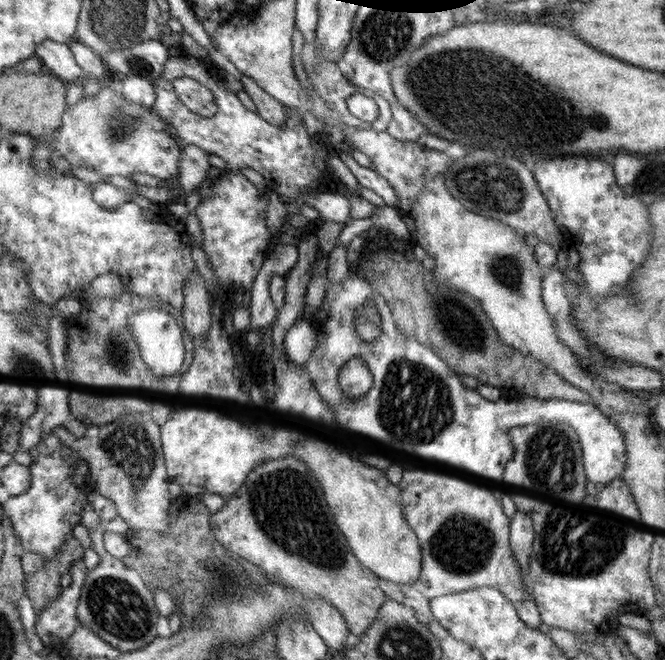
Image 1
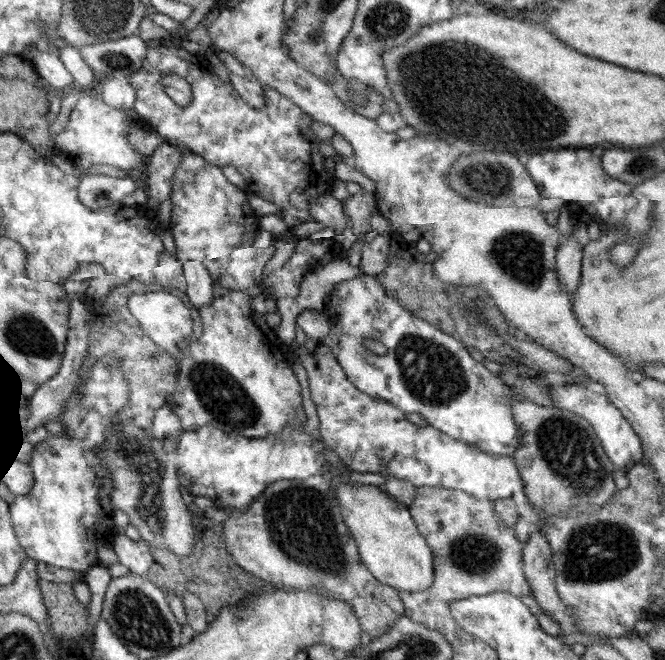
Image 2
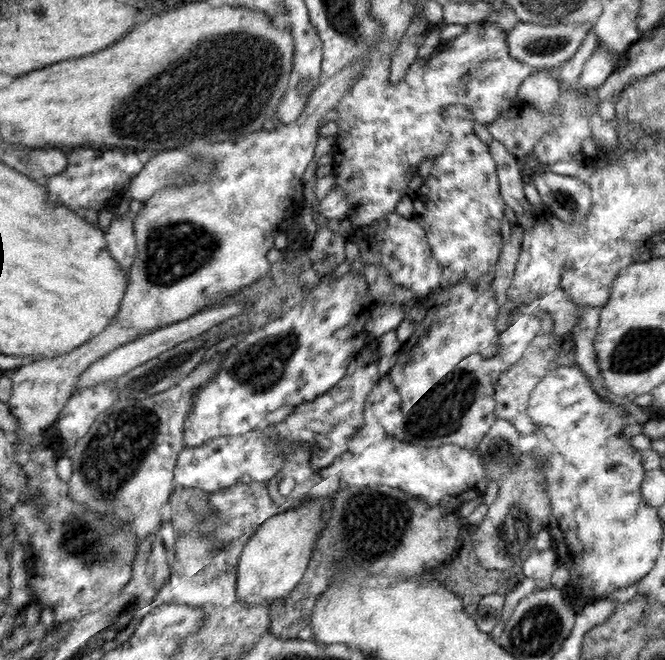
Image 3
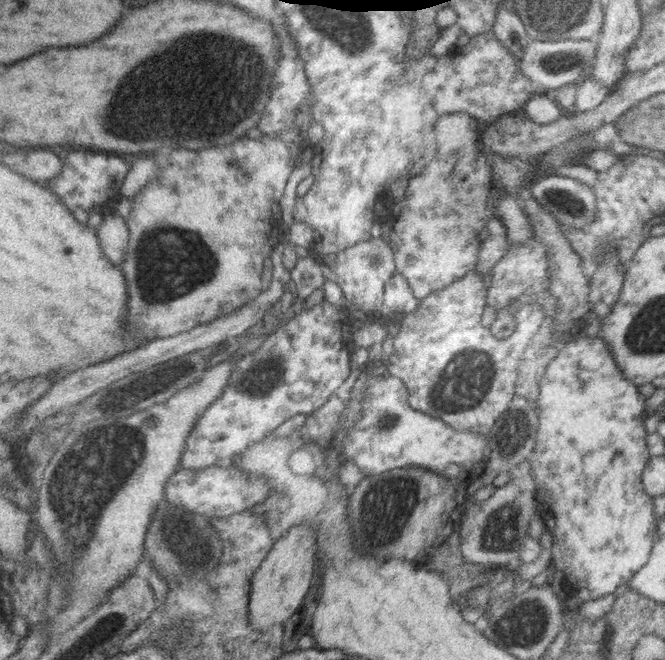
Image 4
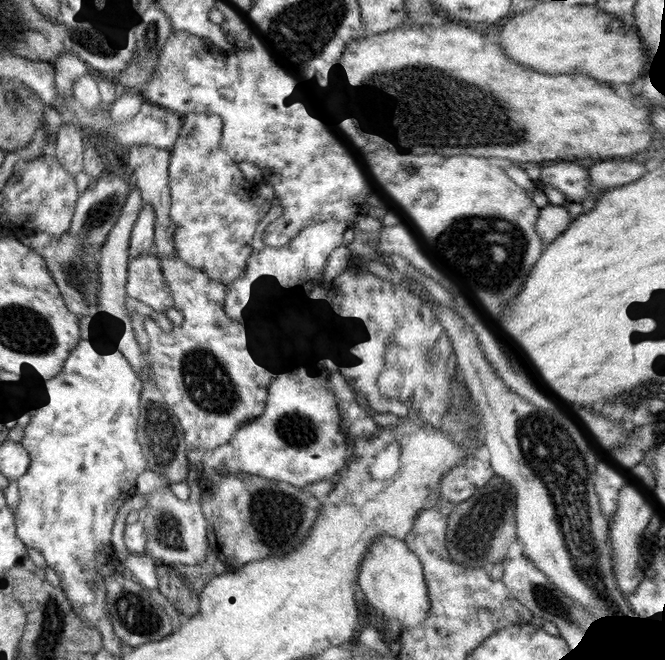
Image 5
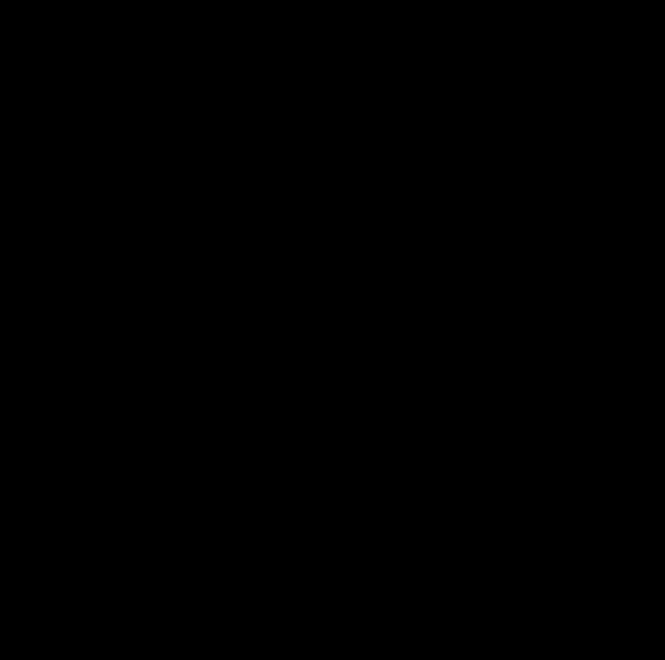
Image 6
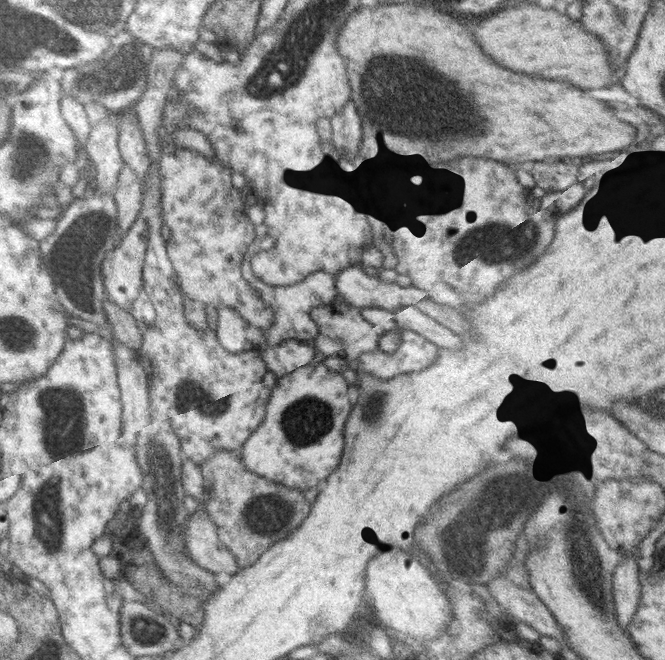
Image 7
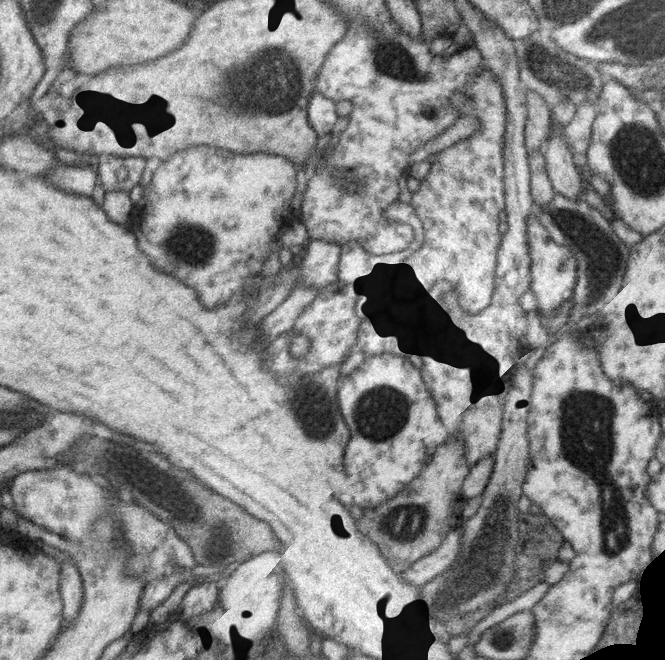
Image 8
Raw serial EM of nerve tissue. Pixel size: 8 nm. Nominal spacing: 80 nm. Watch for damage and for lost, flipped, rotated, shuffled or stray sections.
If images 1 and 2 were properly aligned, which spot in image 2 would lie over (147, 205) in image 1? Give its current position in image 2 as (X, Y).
(129, 201)

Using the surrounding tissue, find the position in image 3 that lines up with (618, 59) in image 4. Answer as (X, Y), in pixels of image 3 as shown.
(624, 35)

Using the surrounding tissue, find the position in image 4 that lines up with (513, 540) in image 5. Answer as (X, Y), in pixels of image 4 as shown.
(147, 565)

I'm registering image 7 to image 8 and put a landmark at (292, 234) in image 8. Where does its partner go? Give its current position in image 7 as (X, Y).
(380, 257)

